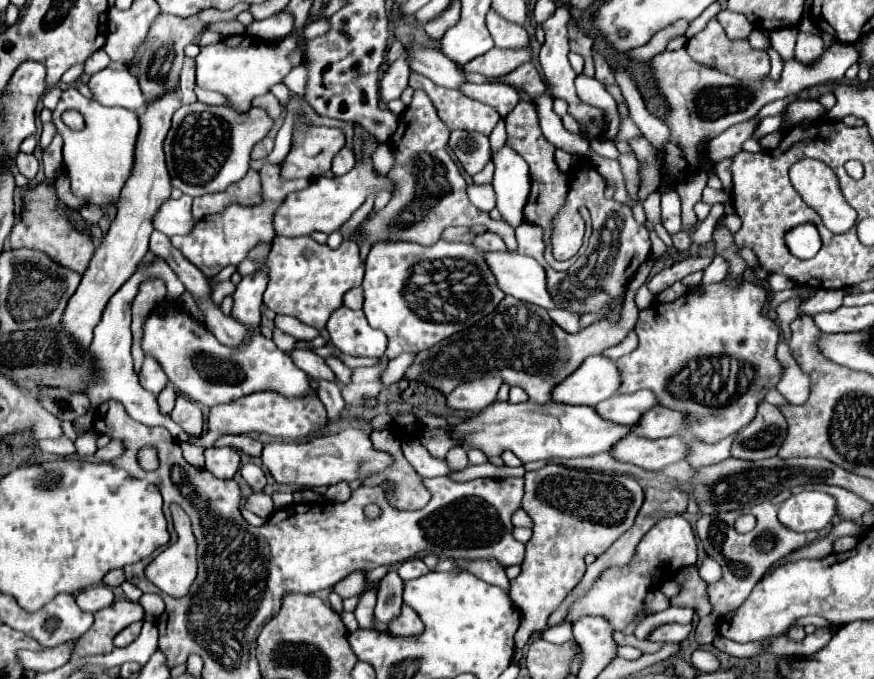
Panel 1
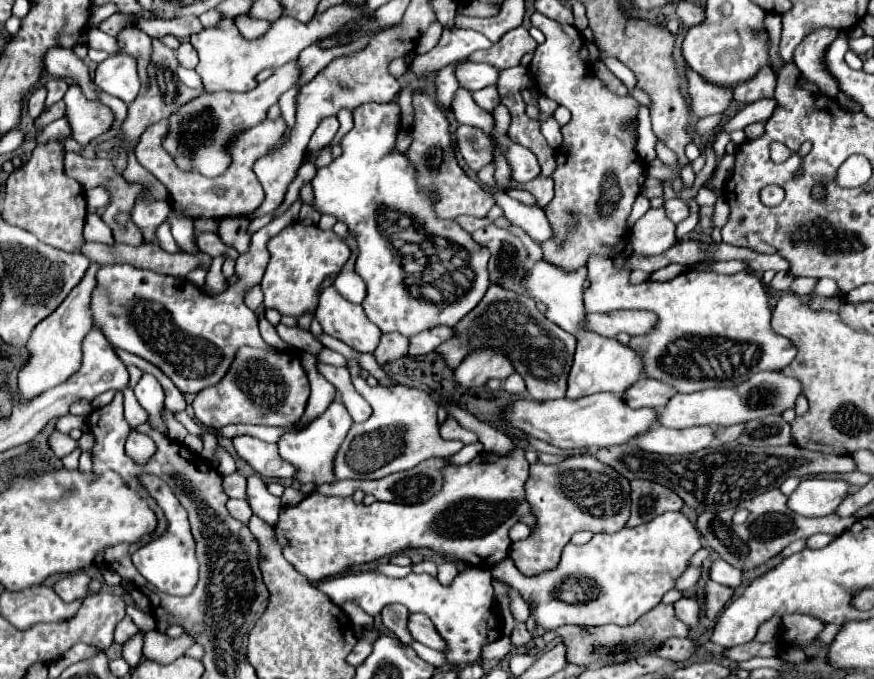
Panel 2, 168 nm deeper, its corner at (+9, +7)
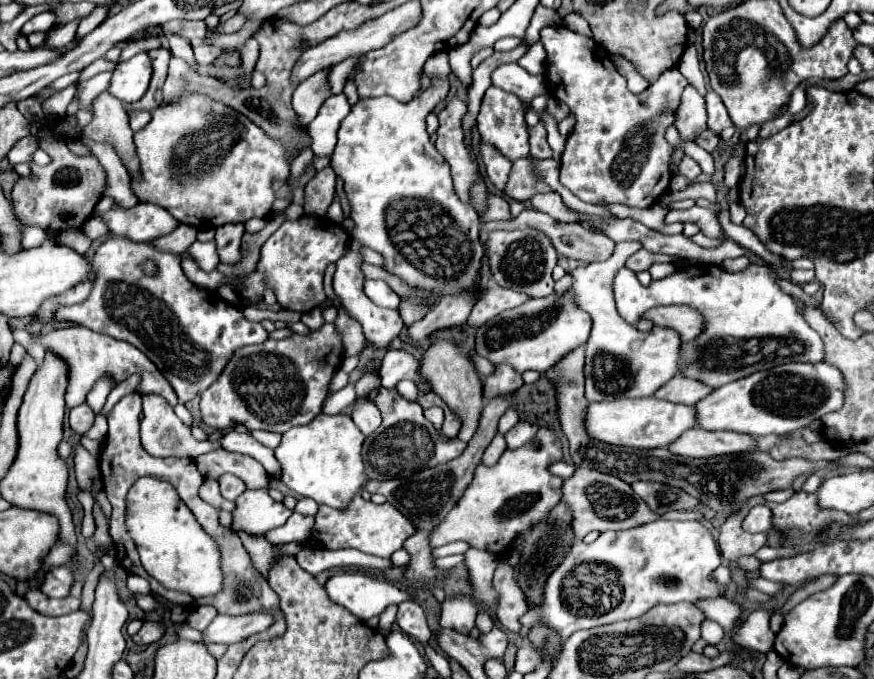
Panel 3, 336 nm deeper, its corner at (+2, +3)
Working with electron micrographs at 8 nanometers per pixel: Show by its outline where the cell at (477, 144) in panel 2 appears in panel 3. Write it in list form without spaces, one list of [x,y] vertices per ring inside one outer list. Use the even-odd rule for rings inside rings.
[[[481,144],[481,160],[485,164],[485,172],[489,176],[489,180],[495,184],[495,188],[499,192],[505,190],[505,184],[509,180],[509,172],[511,172],[511,162],[499,154],[493,146],[487,146],[487,144]]]

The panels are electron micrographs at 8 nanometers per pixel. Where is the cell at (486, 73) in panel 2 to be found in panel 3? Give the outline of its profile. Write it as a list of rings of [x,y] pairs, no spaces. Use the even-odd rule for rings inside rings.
[[[503,64],[491,74],[493,86],[519,96],[523,102],[531,102],[539,94],[547,94],[545,74],[529,74],[519,64]]]

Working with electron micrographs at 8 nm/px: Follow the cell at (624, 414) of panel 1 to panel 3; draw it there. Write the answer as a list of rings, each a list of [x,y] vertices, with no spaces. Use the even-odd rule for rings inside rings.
[[[679,374],[671,378],[665,386],[661,386],[661,390],[657,390],[655,396],[677,404],[697,404],[701,398],[705,398],[711,392],[713,388],[705,386],[703,382],[697,382],[693,378],[685,378]]]

